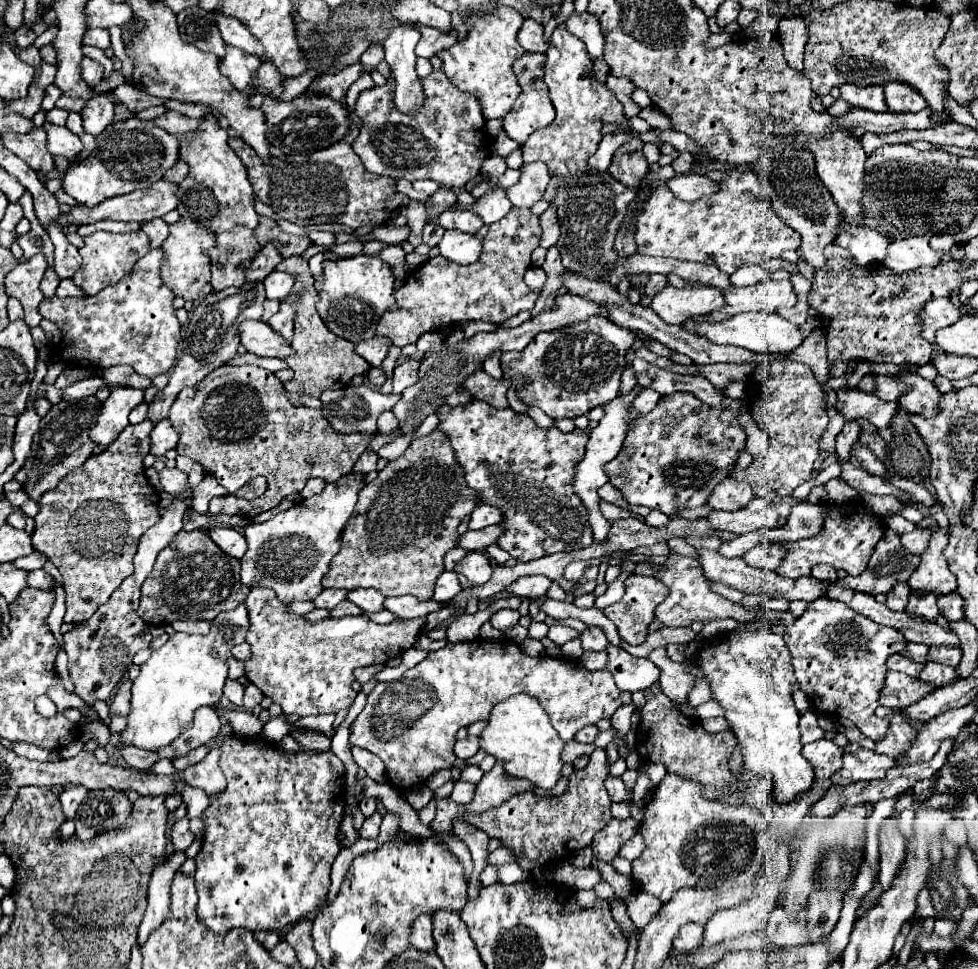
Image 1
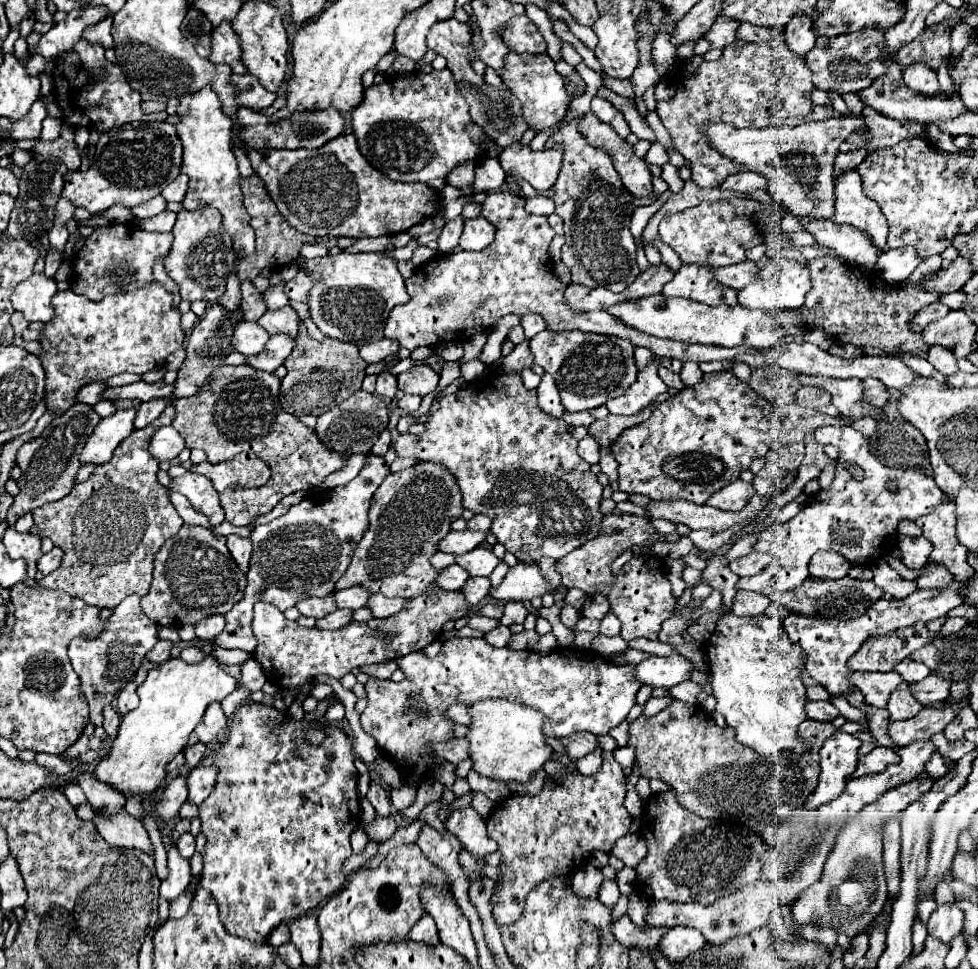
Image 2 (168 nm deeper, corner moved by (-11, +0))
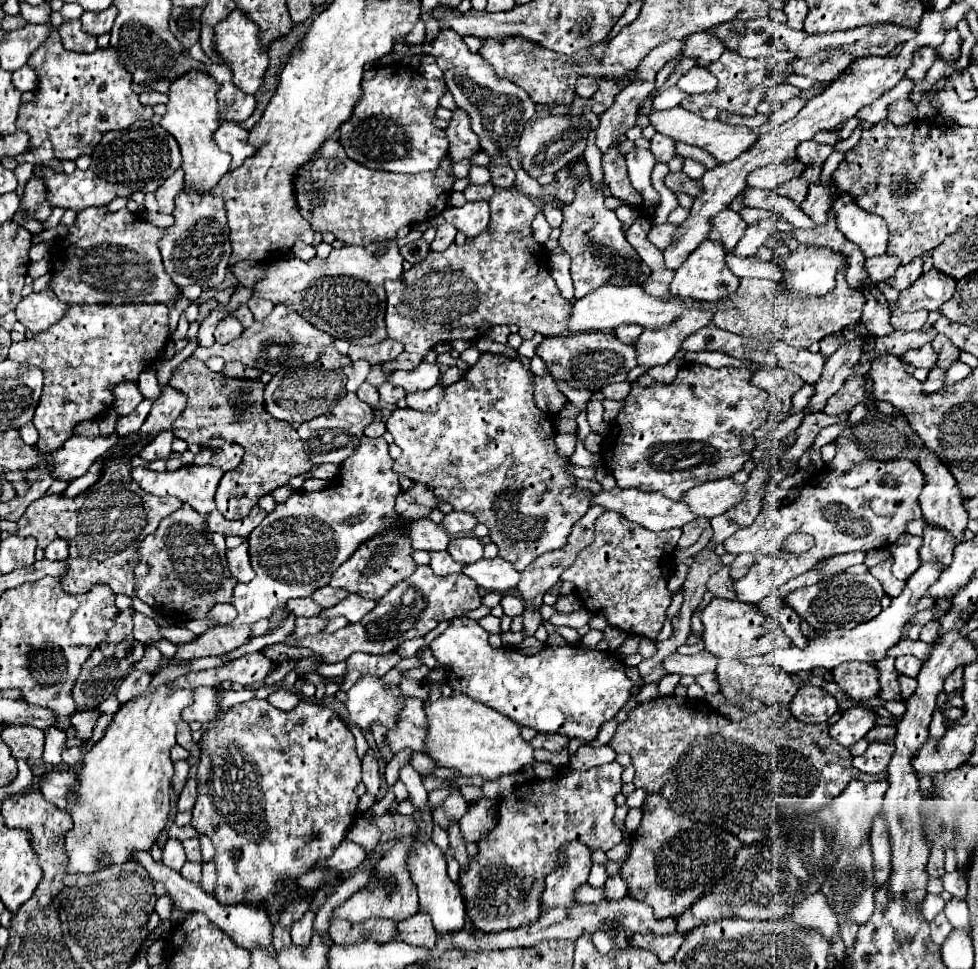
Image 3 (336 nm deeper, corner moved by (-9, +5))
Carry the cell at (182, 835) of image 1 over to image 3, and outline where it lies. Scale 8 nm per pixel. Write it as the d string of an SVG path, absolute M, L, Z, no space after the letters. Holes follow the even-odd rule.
M194 837L194 839L186 839L182 845L184 845L184 849L186 849L186 857L188 857L188 861L200 861L200 859L202 859L198 837Z

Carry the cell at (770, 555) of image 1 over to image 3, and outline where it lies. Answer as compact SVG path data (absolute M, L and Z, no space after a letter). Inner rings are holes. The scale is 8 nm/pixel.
M742 553L742 555L736 555L734 563L730 565L730 579L740 579L748 573L748 569L752 567L754 563L754 557L750 553Z

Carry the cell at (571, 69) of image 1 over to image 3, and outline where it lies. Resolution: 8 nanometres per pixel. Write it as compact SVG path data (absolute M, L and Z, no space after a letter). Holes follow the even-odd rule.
M576 161L572 165L572 173L582 177L582 183L576 187L576 197L572 205L564 207L562 235L560 245L572 257L570 275L574 281L574 299L584 297L588 291L594 291L606 283L610 285L640 285L650 277L650 267L638 257L638 253L626 241L626 233L622 231L622 223L618 221L614 211L604 207L604 197L608 195L608 187L602 183L598 189L592 189L590 173L584 161Z

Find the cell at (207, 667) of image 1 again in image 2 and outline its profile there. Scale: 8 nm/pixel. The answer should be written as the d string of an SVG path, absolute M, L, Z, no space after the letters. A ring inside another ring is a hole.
M206 654L198 664L188 664L180 656L162 662L158 670L150 670L146 680L138 686L140 704L122 718L112 750L96 766L94 776L122 794L154 792L166 776L164 766L182 752L188 736L202 722L208 704L224 700L234 690L236 680L222 670L214 656Z

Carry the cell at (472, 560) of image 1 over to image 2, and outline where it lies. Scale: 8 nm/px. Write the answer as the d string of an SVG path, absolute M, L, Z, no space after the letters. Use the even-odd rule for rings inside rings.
M488 546L466 552L456 558L456 564L466 568L470 576L490 576L492 570L498 566L498 562L500 560L494 556L494 552Z

